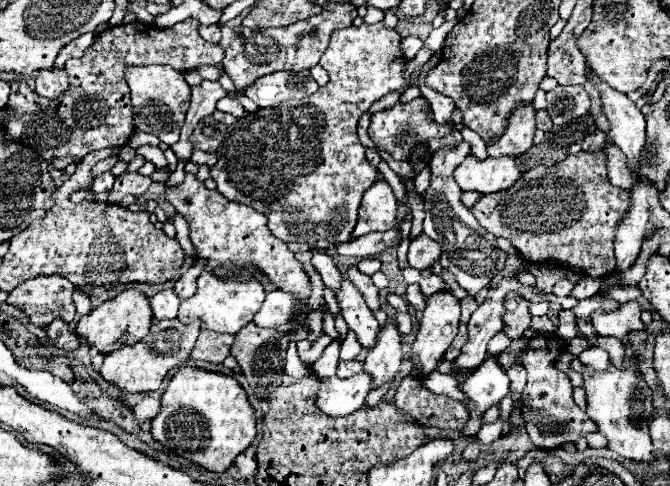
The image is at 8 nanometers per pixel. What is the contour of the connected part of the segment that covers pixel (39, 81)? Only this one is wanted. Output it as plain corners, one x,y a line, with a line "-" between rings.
40,69
36,73
34,85
36,85
36,91
40,91
40,95
54,99
68,89
68,73
66,69
46,69
46,71

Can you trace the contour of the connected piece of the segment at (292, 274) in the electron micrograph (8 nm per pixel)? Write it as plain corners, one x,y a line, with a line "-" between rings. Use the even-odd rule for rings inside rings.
186,173
180,185
166,187
164,193
168,203
174,205
176,213
180,213
188,221
190,241
198,257
208,259
206,271
212,271
218,265
236,265
238,269
242,265
254,265
278,289
290,291
300,299
300,303
306,303
306,299
310,297
310,283
302,269
302,263
294,257
292,251
288,251
288,245
282,239
276,239
268,231
264,215
260,215
248,205
228,201
218,191
206,189
206,185
198,181
198,177
192,173

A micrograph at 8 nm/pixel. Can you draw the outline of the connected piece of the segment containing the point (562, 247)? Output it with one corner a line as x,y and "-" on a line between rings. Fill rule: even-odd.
580,151
576,155
568,155
564,161
552,167
534,165
530,171
522,175
508,191
498,191
492,195
482,195
478,203
472,207
478,223
490,231
492,235
502,235
514,243
514,247
524,255
526,261
532,263
550,263
558,259
562,265
574,265
586,271
590,277
604,277
612,271
612,239
616,219
624,215
624,207
628,207
628,191
614,187
606,175
604,153

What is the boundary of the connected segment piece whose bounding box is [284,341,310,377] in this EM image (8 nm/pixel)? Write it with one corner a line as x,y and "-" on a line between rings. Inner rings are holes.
292,341
290,347
288,347
288,357
284,363
284,373
290,375
290,377
302,377
302,375
308,375
310,369
298,359
298,353
296,353
296,343

